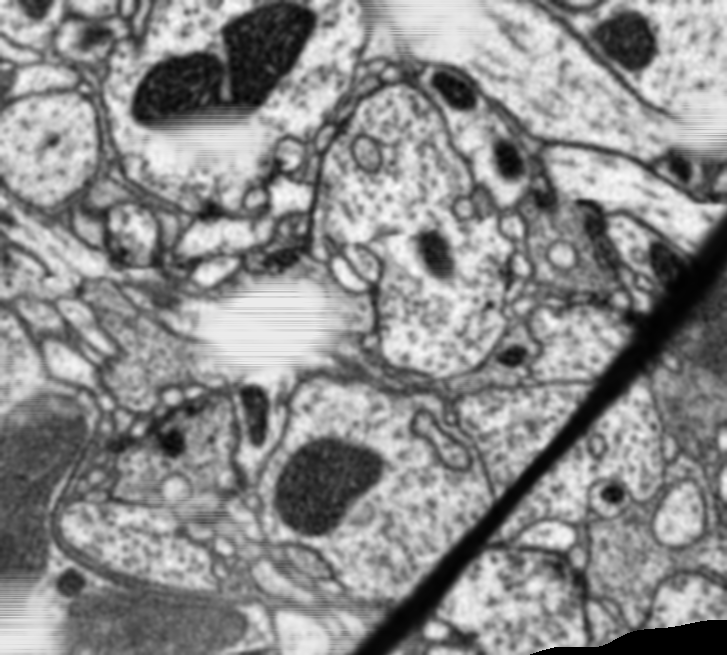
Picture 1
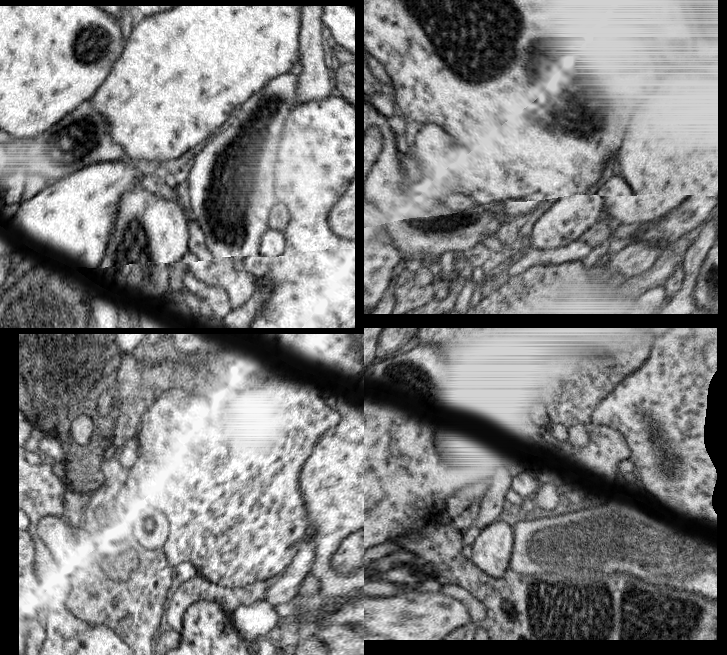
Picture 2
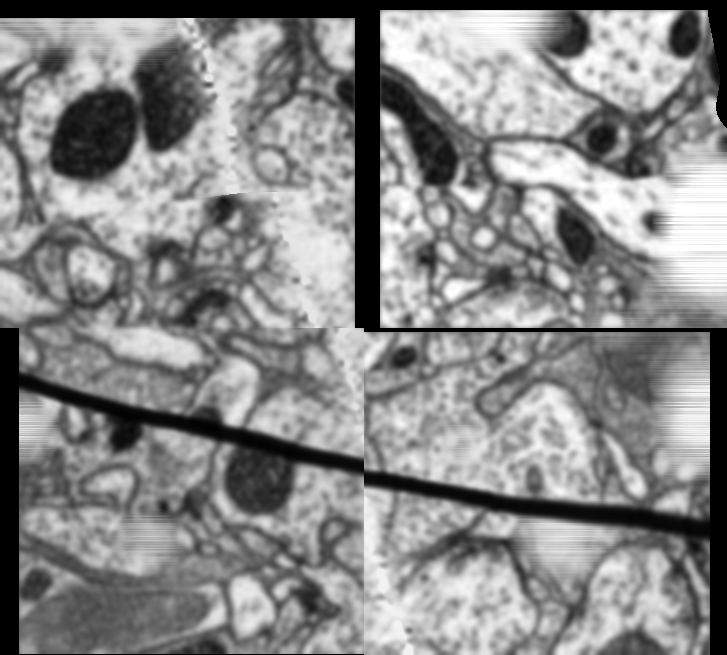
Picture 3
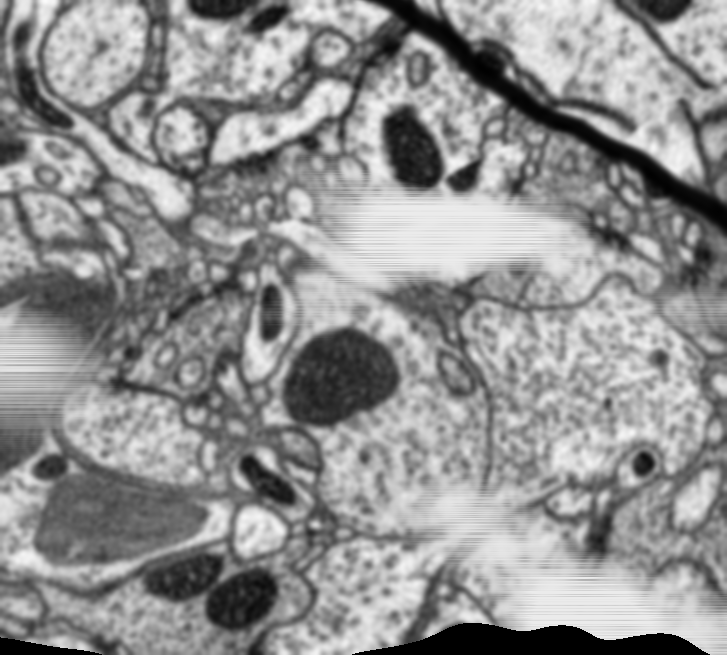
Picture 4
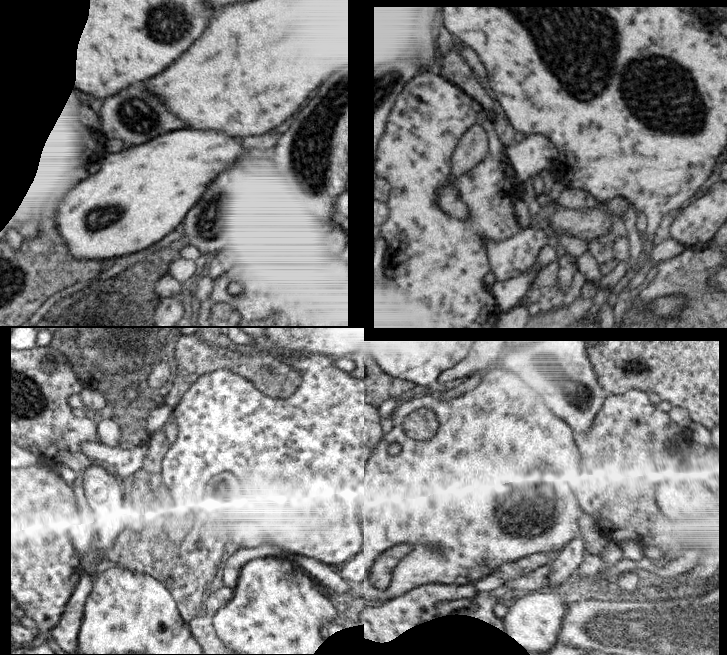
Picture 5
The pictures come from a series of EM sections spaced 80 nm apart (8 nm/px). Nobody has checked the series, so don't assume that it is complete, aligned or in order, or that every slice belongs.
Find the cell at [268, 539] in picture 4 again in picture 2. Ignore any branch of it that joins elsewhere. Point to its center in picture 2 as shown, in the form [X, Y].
[490, 554]

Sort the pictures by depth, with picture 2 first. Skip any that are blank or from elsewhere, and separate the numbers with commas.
2, 5, 3, 1, 4

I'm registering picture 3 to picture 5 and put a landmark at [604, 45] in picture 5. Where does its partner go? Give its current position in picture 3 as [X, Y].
[151, 81]

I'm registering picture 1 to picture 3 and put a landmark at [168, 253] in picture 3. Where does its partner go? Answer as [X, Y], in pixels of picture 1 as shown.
[213, 213]

